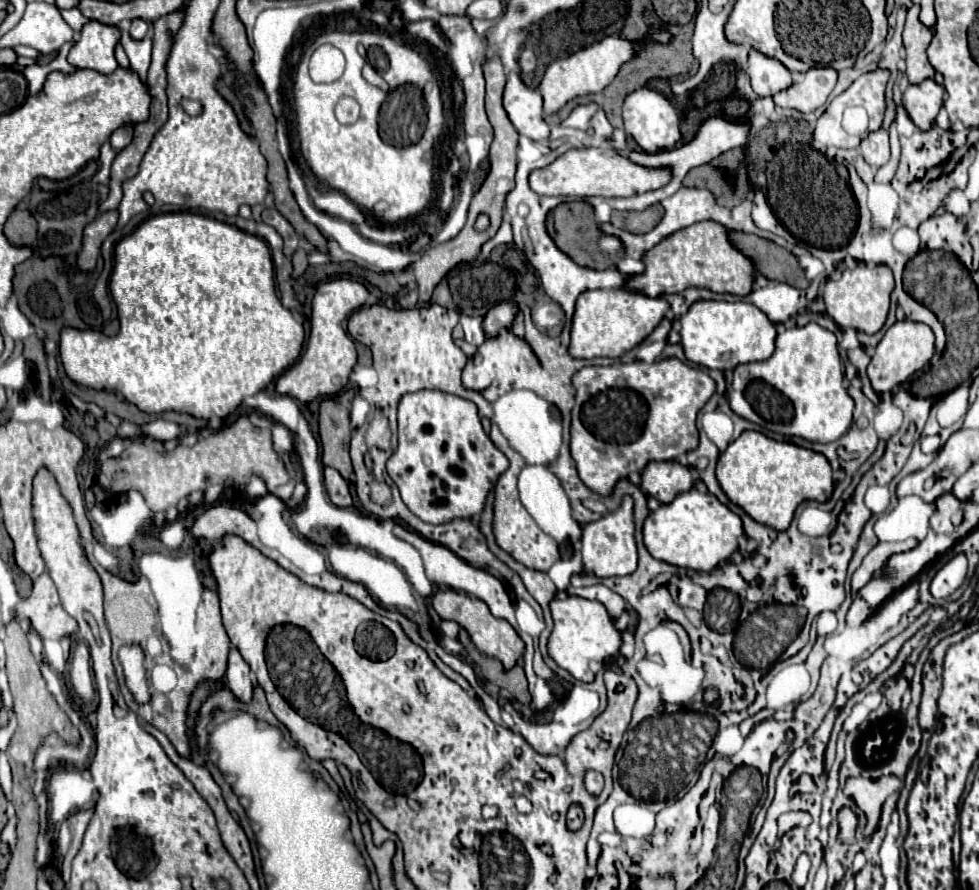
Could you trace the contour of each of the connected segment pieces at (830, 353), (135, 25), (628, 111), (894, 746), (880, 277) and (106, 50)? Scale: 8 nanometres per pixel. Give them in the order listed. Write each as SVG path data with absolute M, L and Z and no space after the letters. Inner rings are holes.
M817 323L785 329L777 335L775 353L769 359L735 369L729 403L737 415L767 431L817 443L837 441L853 423L853 399L843 387L835 335Z
M133 19L133 21L131 21L131 27L129 27L129 33L131 33L133 39L141 41L141 39L147 37L147 33L149 33L149 25L147 25L143 19Z
M641 87L633 91L623 105L623 121L625 121L625 133L637 141L637 145L647 151L647 153L659 153L663 149L673 149L677 141L681 139L681 129L679 129L679 115L673 109L671 101L661 95L655 89Z
M913 699L913 703L907 709L907 715L903 719L901 713L889 711L889 715L885 717L877 717L877 719L869 719L865 721L861 727L857 727L855 731L851 731L847 735L845 741L845 759L847 759L847 767L853 767L849 773L851 775L867 775L871 779L877 779L879 775L897 775L899 779L905 777L907 765L913 759L913 755L919 749L919 741L921 741L921 729L917 725L917 701Z
M851 256L849 259L853 260L856 264L854 269L845 269L841 279L839 281L827 281L823 287L821 287L821 295L825 299L825 307L827 307L827 313L833 317L833 321L839 325L839 327L851 327L851 329L857 329L857 331L863 331L863 333L877 333L885 319L887 319L887 313L889 313L889 295L893 291L893 273L887 265L875 265L875 267L869 267L867 265L859 265L863 262L856 262Z
M89 21L79 35L81 39L69 51L69 63L75 69L93 69L103 75L113 73L117 69L113 49L119 35L121 31L117 27L105 27L103 23Z

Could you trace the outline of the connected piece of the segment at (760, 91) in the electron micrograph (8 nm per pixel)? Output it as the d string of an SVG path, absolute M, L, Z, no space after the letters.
M749 49L747 63L749 63L747 75L751 77L751 85L759 97L771 97L793 83L791 71L781 61L763 55L757 49Z

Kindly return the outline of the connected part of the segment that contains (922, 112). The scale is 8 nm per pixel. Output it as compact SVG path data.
M925 79L919 85L909 85L903 93L903 99L903 105L915 127L929 131L943 105L943 87L939 87L933 79Z

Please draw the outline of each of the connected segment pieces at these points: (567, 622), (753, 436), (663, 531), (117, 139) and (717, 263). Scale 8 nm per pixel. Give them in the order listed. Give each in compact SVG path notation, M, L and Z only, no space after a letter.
M567 597L567 599L553 599L549 603L553 613L553 631L547 643L549 657L565 671L569 671L575 679L583 683L591 683L595 679L593 671L589 669L589 661L605 661L609 655L617 653L621 647L621 633L615 629L611 615L607 613L605 605L599 601L583 599L583 597Z
M743 431L717 459L717 481L725 495L739 505L751 519L757 523L763 523L767 527L773 527L777 531L785 531L789 527L791 517L795 513L795 507L801 501L815 499L815 501L827 501L833 493L833 477L831 477L831 465L825 455L815 453L805 447L797 447L795 443L787 441L775 441L759 431Z
M695 487L679 493L671 503L661 503L659 509L651 511L643 523L645 547L655 559L695 571L711 571L721 561L729 559L739 547L739 535L743 535L741 517L715 495L701 493Z
M125 125L125 127L119 127L113 135L111 135L111 145L113 145L113 149L115 151L121 151L123 147L127 147L129 143L131 143L131 139L133 139L133 127L129 127L129 125Z
M695 223L693 227L681 229L665 237L661 243L657 243L653 249L643 253L643 265L645 269L641 273L633 273L627 277L627 289L631 293L641 293L649 297L661 297L665 293L679 293L687 287L705 287L717 293L735 293L735 295L747 295L753 289L753 263L741 255L727 239L725 227L717 227L717 223Z

